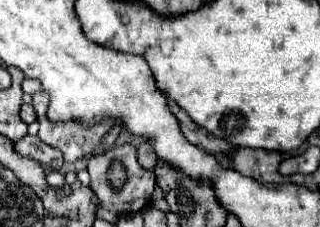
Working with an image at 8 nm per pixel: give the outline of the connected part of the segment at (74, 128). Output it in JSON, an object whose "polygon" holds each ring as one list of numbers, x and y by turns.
{"polygon":[[37,93,33,95,33,107,37,111,37,119,41,123,39,127,39,139,55,149,59,149,65,157,65,161,79,161,81,157,85,155,93,155,93,153,103,153,105,149,111,147,115,135,119,133,119,123,117,121,103,121,99,125,93,125,93,127,85,127,81,121,61,121,61,123,55,123,55,121,49,121,47,119,47,105,49,105,49,97,47,93]]}

